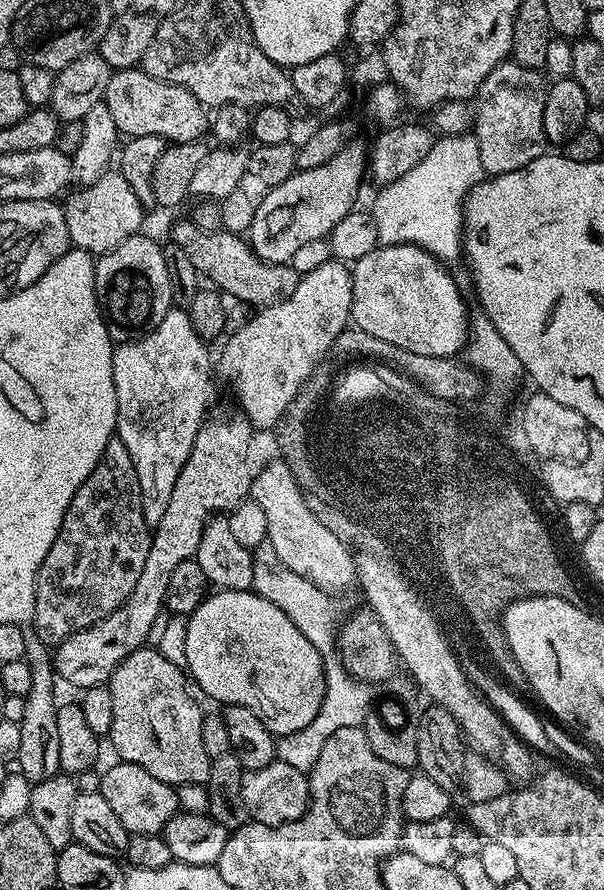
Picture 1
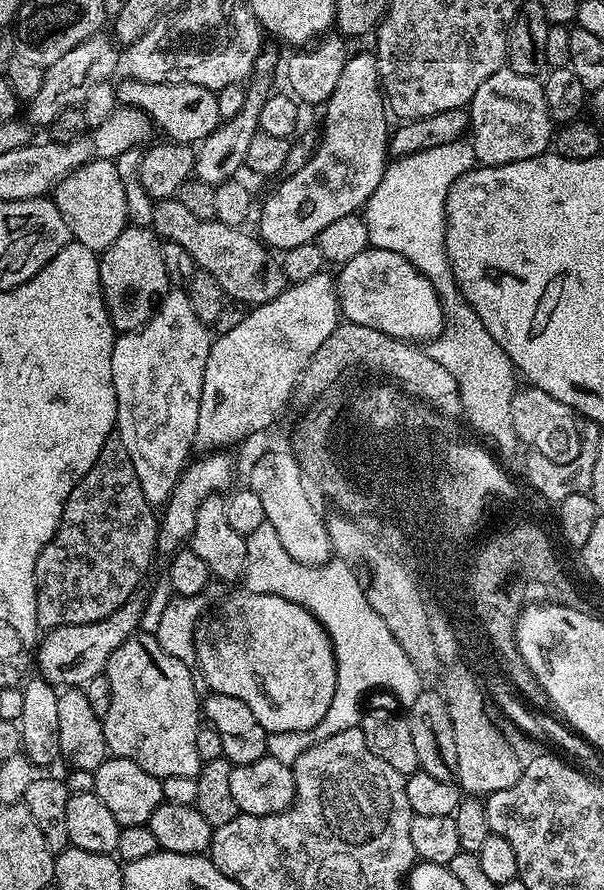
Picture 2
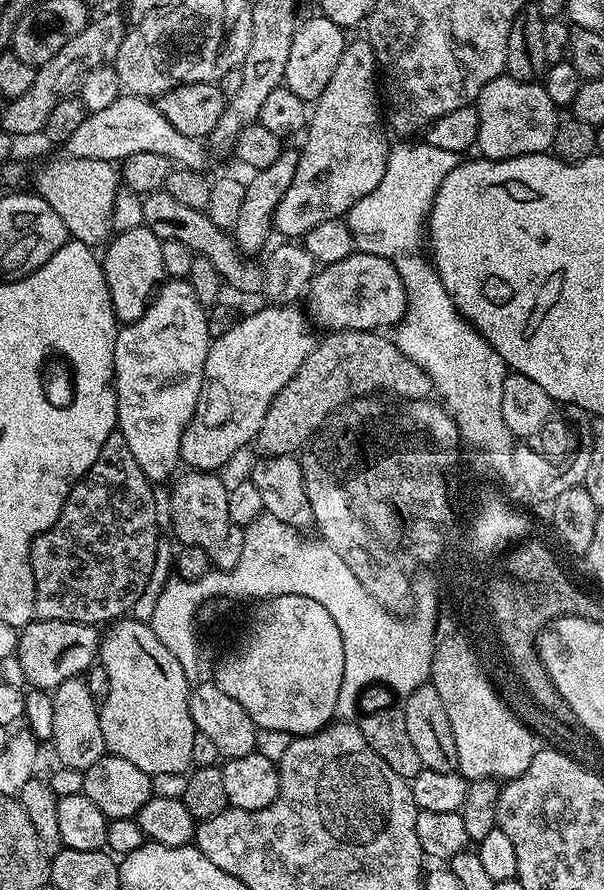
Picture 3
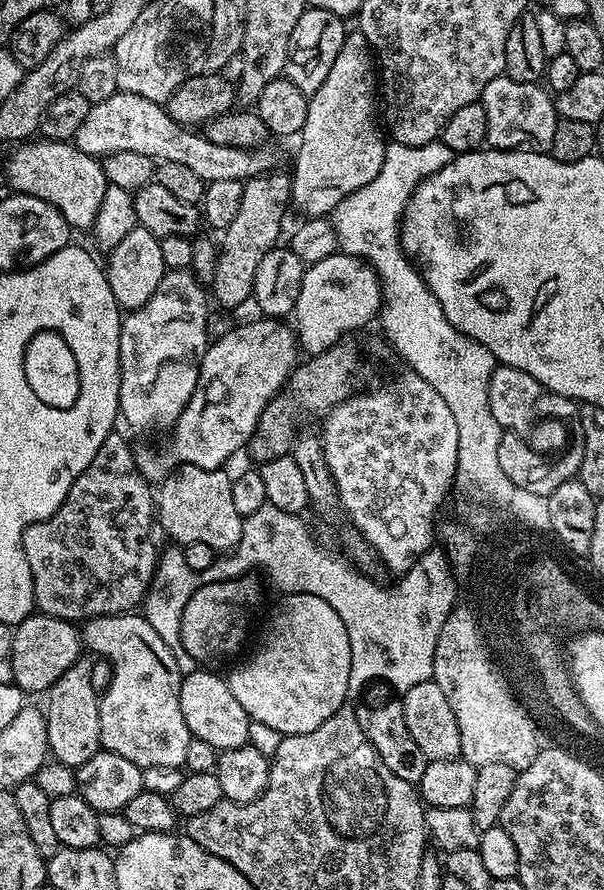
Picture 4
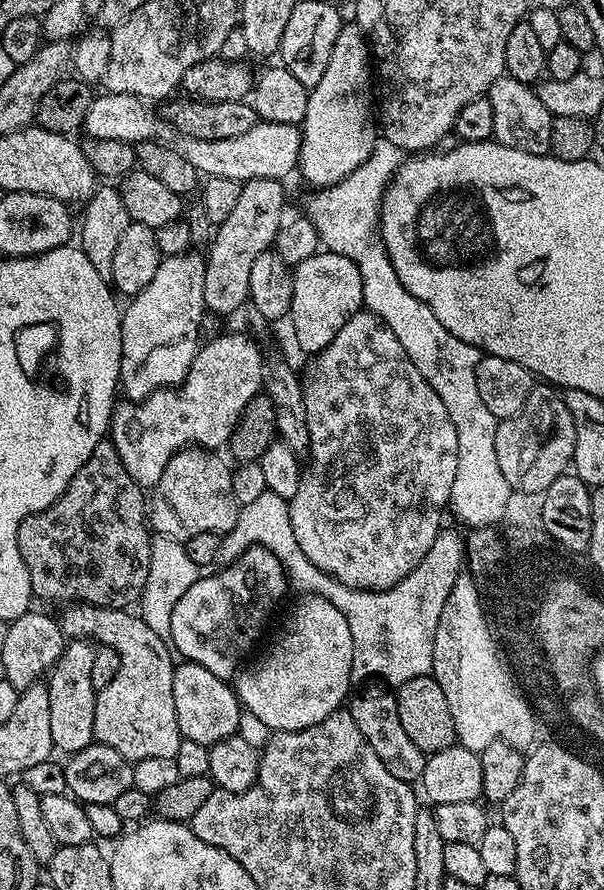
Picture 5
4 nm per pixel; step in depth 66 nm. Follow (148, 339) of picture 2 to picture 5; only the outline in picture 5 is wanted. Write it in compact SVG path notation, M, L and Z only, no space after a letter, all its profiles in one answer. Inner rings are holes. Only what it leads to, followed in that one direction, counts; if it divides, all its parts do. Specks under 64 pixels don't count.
M196 250L183 252L181 256L163 257L154 278L147 283L146 290L131 297L130 302L123 305L120 317L120 388L127 399L142 401L159 388L177 387L186 378L202 343L200 323L206 317L204 261L205 257Z

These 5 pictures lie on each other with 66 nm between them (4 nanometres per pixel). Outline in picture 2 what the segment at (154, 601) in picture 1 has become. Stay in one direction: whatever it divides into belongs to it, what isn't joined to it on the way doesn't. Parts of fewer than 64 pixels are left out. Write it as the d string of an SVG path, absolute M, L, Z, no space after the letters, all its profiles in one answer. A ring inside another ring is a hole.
M213 450L201 455L199 457L201 460L193 459L185 467L184 473L178 478L167 504L163 505L162 515L158 520L156 529L157 553L171 554L181 546L187 545L192 538L198 506L202 506L202 502L206 502L206 498L227 493L233 487L232 460L227 456L228 454L224 450ZM137 590L125 604L114 610L114 614L98 622L67 624L47 629L34 652L36 664L40 667L39 675L53 686L82 686L90 682L90 678L101 675L107 669L110 654L114 654L114 650L122 646L122 642L136 635L143 616L143 591Z

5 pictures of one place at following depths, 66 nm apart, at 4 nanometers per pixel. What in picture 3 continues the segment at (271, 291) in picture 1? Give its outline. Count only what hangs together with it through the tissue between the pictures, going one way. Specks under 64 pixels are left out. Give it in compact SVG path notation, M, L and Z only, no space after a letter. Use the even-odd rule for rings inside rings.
M161 190L159 192L149 192L143 197L142 212L144 214L143 227L151 230L160 241L182 242L186 246L190 246L190 250L195 252L197 256L208 258L229 289L232 287L236 292L257 293L263 289L263 267L252 261L255 259L245 255L235 239L225 229L216 226L205 211L186 206L185 203L178 202L170 194Z

